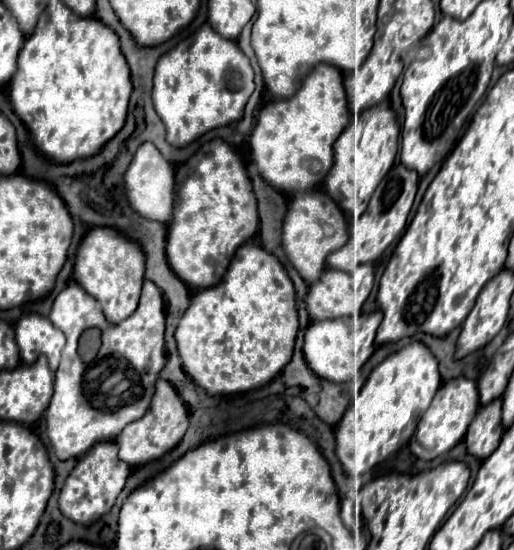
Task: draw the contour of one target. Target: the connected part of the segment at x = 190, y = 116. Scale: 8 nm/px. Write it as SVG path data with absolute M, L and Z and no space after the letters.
M203 24L189 42L181 42L171 52L161 56L155 68L153 104L155 104L157 116L165 124L165 140L175 148L183 148L209 130L241 120L245 104L255 90L253 78L255 74L249 64L249 58L239 50L237 42L219 36L209 24Z

